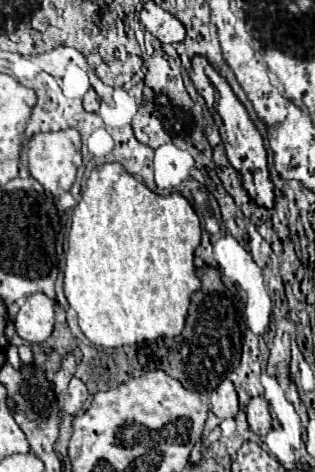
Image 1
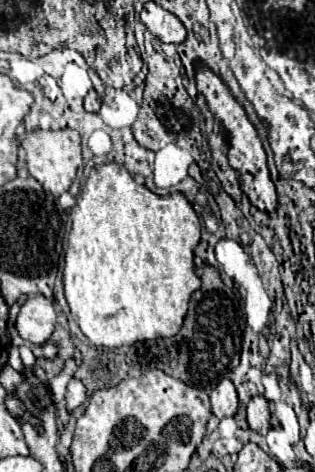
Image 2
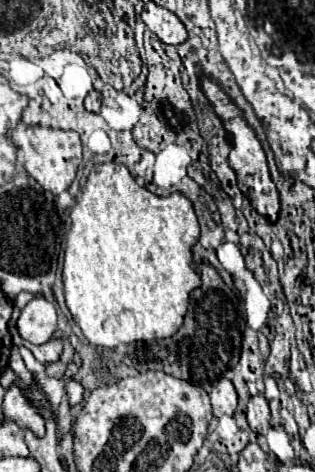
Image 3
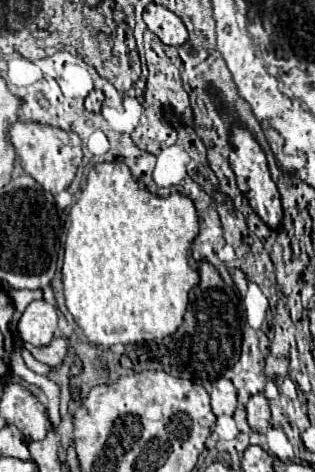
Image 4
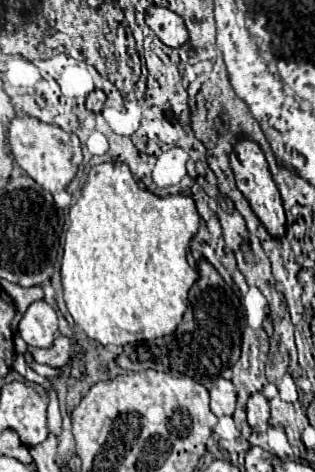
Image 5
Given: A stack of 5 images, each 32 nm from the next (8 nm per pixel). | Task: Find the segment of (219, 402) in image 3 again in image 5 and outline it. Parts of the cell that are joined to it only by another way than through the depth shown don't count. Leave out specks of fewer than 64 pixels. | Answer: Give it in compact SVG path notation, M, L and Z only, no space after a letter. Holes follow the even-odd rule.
M218 378L212 382L210 388L210 408L216 416L234 414L236 408L236 388L230 380Z

